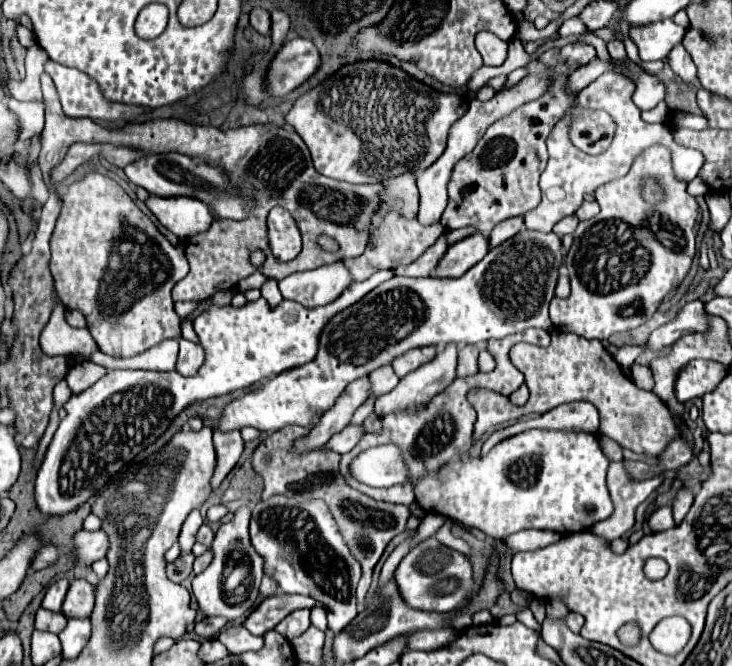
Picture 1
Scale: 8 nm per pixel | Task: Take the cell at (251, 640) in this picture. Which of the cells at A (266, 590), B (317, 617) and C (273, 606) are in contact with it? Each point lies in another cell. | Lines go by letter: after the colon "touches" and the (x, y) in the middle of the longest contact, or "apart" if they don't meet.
A: apart
B: apart
C: touches (249, 630)

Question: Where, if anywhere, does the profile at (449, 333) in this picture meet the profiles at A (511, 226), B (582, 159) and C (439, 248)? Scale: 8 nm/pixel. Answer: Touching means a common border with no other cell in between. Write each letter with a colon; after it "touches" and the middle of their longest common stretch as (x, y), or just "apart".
A: touches (507, 239)
B: touches (538, 230)
C: touches (412, 276)

